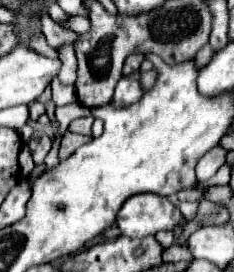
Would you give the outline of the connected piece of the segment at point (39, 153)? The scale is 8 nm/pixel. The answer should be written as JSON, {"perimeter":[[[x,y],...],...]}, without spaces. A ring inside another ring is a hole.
{"perimeter":[[[38,134],[38,136],[32,136],[28,140],[28,148],[32,152],[32,158],[34,158],[34,164],[42,164],[46,154],[50,152],[52,148],[52,140],[46,136],[46,134]]]}

